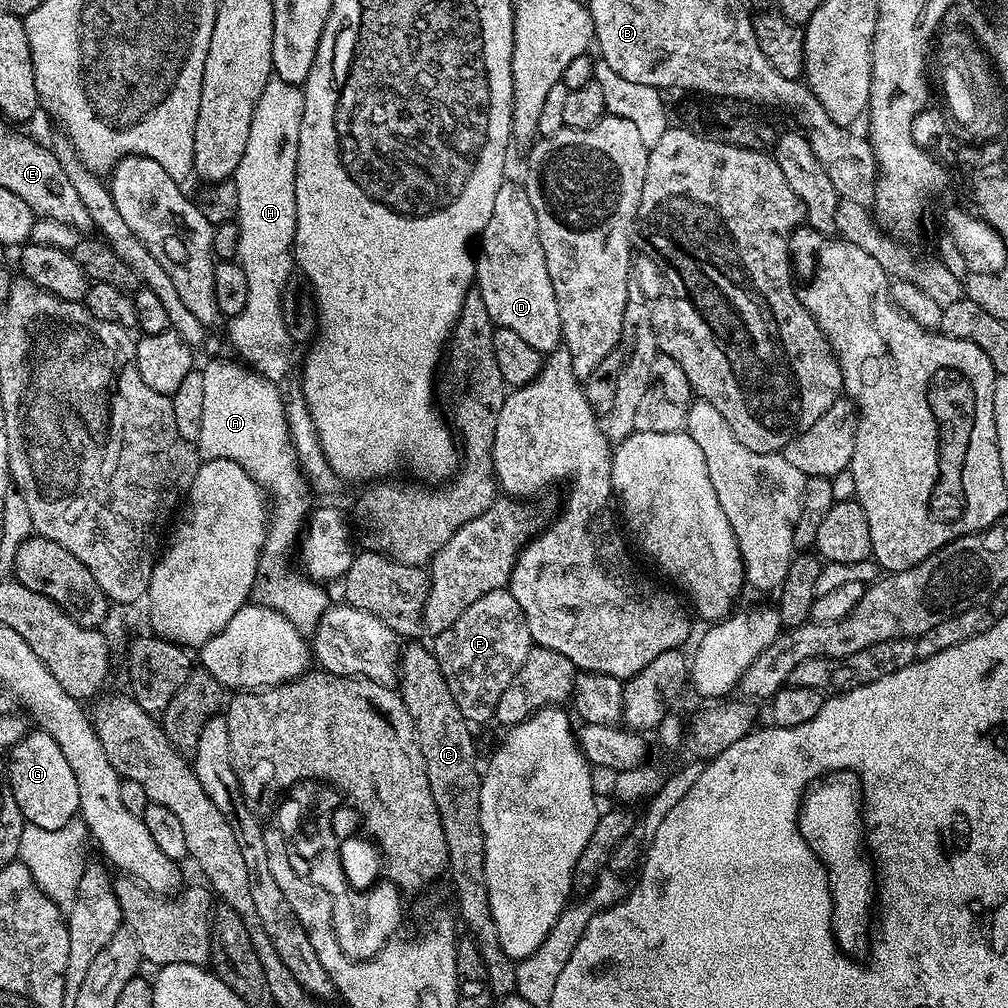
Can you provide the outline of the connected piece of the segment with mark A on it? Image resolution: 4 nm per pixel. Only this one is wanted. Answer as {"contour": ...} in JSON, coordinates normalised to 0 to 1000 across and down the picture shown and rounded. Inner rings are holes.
{"contour":[[[210,357],[201,362],[201,386],[203,395],[200,398],[200,431],[192,438],[192,443],[198,450],[199,457],[227,456],[236,458],[252,478],[259,481],[268,496],[268,515],[266,518],[266,534],[262,537],[262,547],[258,553],[258,567],[266,572],[259,574],[256,579],[256,591],[267,603],[278,607],[282,612],[299,625],[313,624],[318,609],[327,602],[327,594],[320,587],[316,578],[309,574],[289,575],[282,568],[282,551],[286,548],[286,540],[293,541],[296,533],[303,527],[304,517],[311,507],[312,500],[306,497],[308,485],[305,476],[290,447],[290,435],[286,432],[286,415],[281,390],[277,389],[277,382],[273,378],[264,376],[250,368],[245,362],[231,357]]]}

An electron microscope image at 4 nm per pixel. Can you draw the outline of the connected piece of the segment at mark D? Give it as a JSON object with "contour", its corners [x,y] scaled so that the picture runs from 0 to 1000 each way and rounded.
{"contour":[[[501,181],[490,195],[490,209],[486,212],[486,220],[482,220],[480,229],[474,235],[476,251],[471,251],[472,277],[471,285],[478,292],[478,300],[482,300],[482,308],[488,320],[493,325],[510,327],[525,343],[530,343],[538,351],[548,349],[557,344],[556,316],[554,315],[554,300],[550,296],[550,284],[546,280],[546,268],[542,268],[542,252],[538,252],[538,236],[534,236],[534,216],[530,216],[530,204],[526,204],[526,196],[522,192],[519,182]]]}

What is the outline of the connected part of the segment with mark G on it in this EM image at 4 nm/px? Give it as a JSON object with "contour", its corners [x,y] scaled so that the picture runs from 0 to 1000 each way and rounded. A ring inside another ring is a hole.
{"contour":[[[43,724],[25,726],[24,731],[10,743],[9,750],[12,751],[6,755],[8,779],[27,816],[44,823],[58,823],[76,813],[79,805],[77,776],[73,773],[73,764],[69,764],[69,756],[65,756],[62,744],[58,744],[58,736],[54,736],[50,728]]]}

